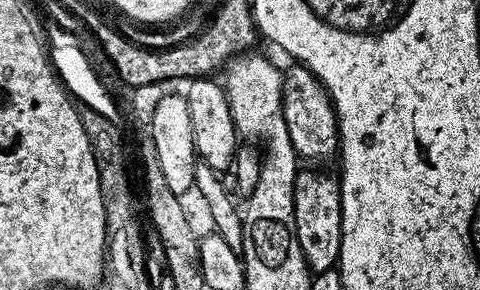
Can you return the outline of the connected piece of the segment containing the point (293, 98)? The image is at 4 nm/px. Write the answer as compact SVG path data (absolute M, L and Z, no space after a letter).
M291 64L283 74L283 115L285 128L289 128L289 140L293 140L293 148L300 159L307 164L323 164L334 159L339 152L339 120L335 117L335 106L327 89L319 83L318 76L302 64Z

